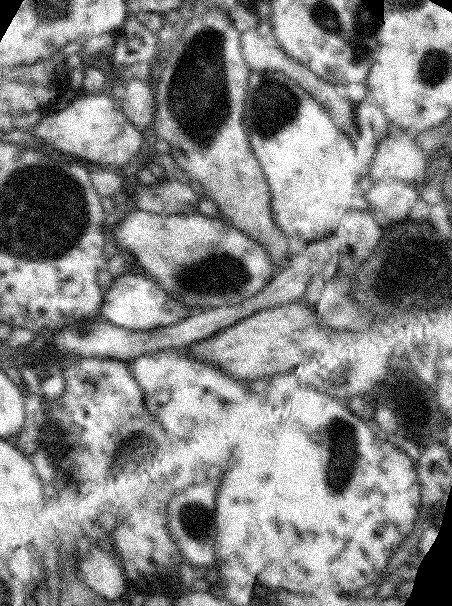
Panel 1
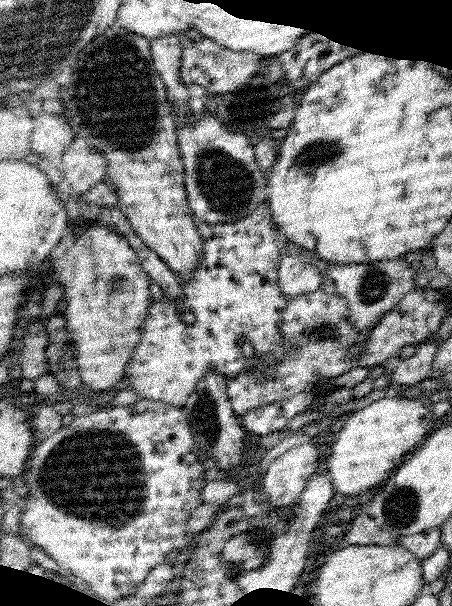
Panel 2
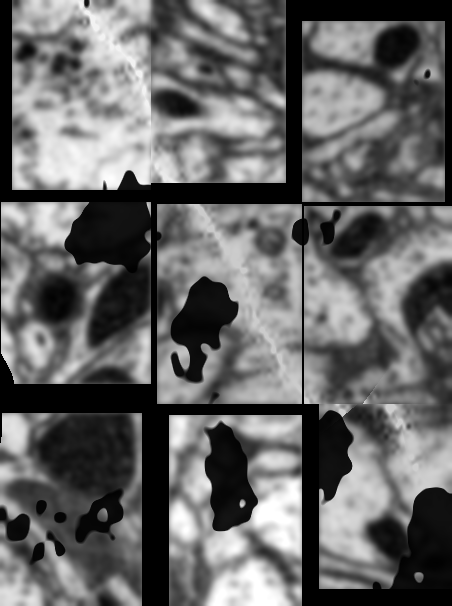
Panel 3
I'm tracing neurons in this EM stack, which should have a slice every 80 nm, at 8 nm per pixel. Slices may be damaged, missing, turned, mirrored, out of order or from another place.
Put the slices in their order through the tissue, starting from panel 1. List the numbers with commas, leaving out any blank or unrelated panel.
1, 2, 3

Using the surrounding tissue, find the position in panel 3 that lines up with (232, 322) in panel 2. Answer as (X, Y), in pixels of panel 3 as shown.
(254, 256)

